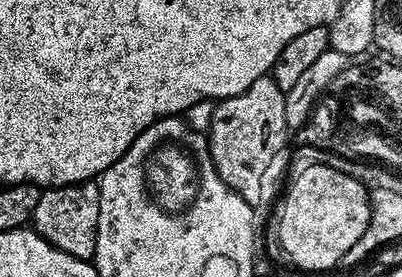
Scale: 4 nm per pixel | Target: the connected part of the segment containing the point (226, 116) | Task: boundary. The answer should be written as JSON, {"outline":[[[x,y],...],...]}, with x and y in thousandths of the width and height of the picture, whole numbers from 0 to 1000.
{"outline":[[[662,274],[634,289],[624,318],[614,318],[595,347],[555,354],[540,368],[535,419],[525,419],[525,462],[515,477],[520,502],[520,545],[525,578],[545,621],[545,635],[562,657],[587,700],[600,700],[614,736],[634,751],[649,744],[677,747],[694,690],[669,671],[679,625],[689,614],[689,581],[709,542],[709,523],[724,513],[724,473],[714,448],[714,404],[709,401],[709,329],[684,303],[677,274]]]}

